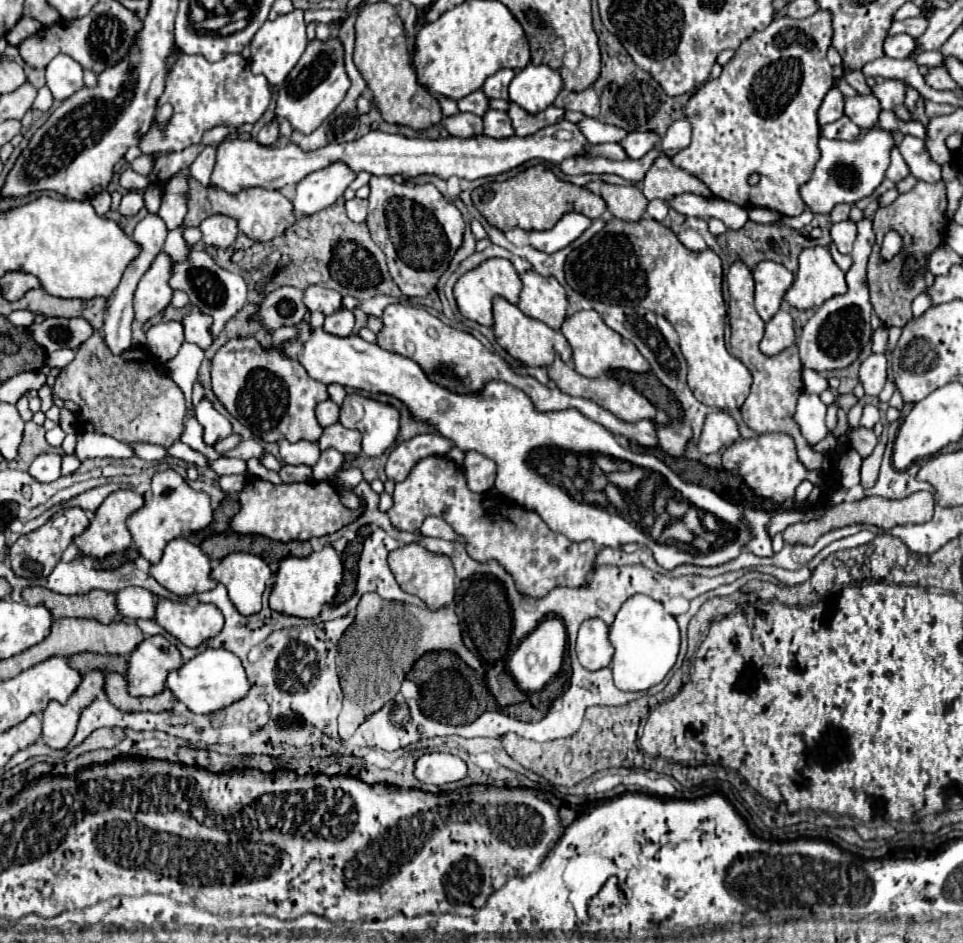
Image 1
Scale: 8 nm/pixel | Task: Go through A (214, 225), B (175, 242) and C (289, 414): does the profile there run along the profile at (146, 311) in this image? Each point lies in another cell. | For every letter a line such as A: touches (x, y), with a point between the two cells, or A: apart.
A: apart
B: touches (168, 254)
C: apart

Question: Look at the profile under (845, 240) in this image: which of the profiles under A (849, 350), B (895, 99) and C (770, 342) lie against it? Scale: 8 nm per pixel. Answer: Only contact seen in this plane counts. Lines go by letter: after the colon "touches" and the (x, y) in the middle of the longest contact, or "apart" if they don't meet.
A: touches (855, 239)
B: apart
C: apart

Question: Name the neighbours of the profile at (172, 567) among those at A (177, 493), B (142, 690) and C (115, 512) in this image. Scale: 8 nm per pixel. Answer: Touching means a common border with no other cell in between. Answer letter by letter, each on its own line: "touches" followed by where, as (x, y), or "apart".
A: touches (166, 545)
B: apart
C: apart

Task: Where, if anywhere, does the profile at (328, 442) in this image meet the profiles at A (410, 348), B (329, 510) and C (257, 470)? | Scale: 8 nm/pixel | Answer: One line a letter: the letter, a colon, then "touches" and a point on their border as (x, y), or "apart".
A: apart
B: apart
C: apart

